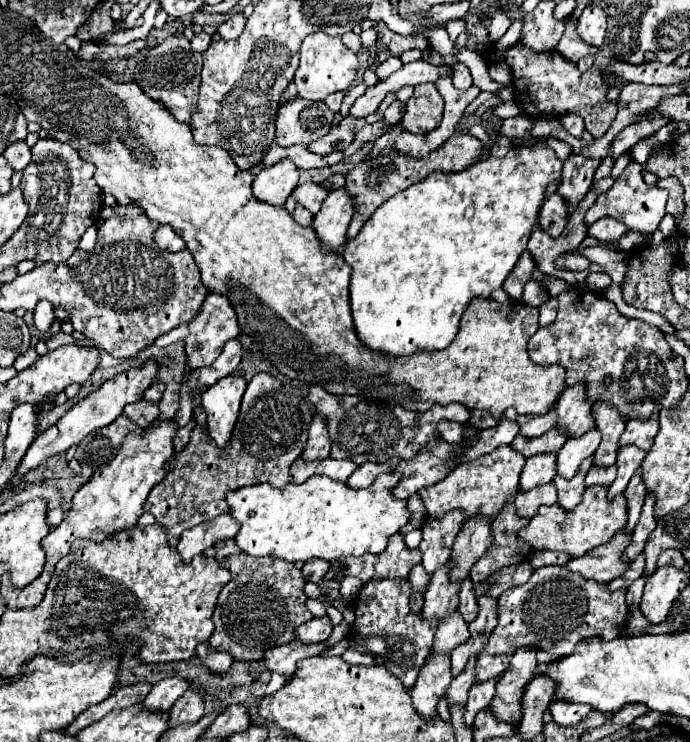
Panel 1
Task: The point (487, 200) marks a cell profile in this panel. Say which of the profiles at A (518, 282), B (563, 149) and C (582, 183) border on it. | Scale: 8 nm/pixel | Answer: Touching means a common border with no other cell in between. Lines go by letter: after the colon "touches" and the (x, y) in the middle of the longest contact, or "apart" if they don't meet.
A: touches (513, 268)
B: touches (554, 152)
C: touches (561, 170)

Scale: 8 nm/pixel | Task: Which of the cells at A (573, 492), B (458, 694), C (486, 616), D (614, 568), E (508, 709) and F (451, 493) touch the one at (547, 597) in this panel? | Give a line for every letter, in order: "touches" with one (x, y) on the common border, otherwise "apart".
A: apart
B: touches (475, 667)
C: touches (497, 617)
D: touches (583, 576)
E: touches (514, 654)
F: apart

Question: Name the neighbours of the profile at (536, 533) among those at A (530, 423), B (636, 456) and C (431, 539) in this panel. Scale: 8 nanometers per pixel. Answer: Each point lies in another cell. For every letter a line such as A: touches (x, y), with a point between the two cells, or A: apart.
A: apart
B: touches (614, 497)
C: apart

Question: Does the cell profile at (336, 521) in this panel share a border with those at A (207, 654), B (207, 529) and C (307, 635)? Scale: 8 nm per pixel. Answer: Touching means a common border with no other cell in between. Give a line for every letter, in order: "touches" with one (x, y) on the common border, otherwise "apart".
A: apart
B: touches (237, 521)
C: apart

